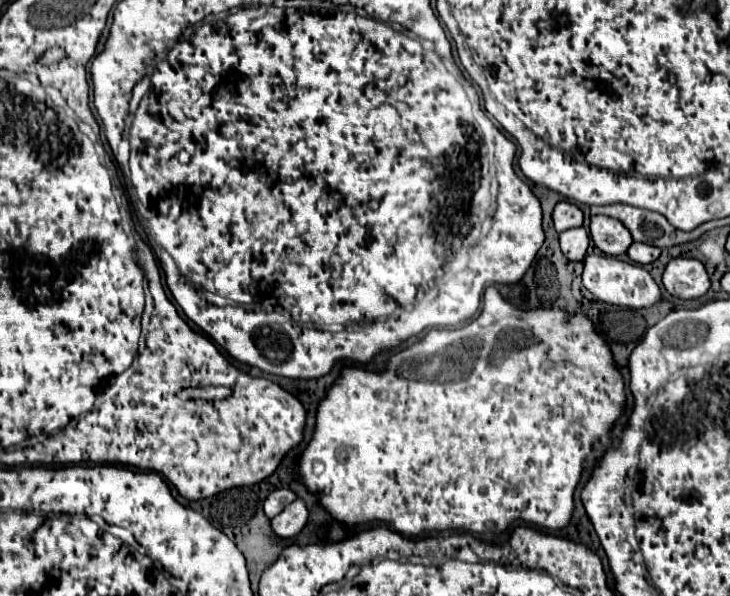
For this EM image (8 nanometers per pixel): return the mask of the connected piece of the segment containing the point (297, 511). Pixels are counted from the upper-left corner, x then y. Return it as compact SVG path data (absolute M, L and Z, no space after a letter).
M297 499L271 521L271 529L277 537L289 539L289 537L295 537L303 529L305 523L307 523L307 509L303 501Z

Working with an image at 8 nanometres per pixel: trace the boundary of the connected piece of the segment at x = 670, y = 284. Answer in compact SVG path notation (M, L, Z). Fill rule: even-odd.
M671 259L663 271L665 289L679 299L697 299L709 289L709 275L705 265L697 259Z

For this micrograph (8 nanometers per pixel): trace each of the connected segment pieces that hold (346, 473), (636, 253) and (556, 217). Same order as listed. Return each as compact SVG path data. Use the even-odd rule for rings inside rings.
M487 287L485 291L485 307L481 311L481 315L477 319L473 319L471 323L463 325L461 329L431 329L423 339L419 339L417 343L413 343L411 347L403 349L403 351L397 351L391 355L389 363L381 369L381 371L369 371L369 369L363 369L363 367L343 367L341 369L341 375L337 377L337 381L333 383L333 387L327 391L325 399L319 401L317 405L317 413L315 413L315 431L313 431L313 437L309 441L309 445L305 447L305 451L297 457L297 479L305 485L305 489L309 493L313 493L319 501L319 505L339 523L343 523L345 527L351 527L351 525L357 525L357 523L367 523L367 521L385 521L389 523L395 531L407 535L407 537L421 537L423 533L443 533L443 531L451 531L451 529L461 529L461 531L471 531L471 533L493 533L493 535L503 535L509 525L513 521L525 521L529 525L535 525L535 527L543 527L543 529L551 529L551 531L557 531L557 529L563 529L571 523L573 519L573 513L575 513L575 501L573 501L573 495L575 495L575 487L579 485L581 481L581 475L583 475L583 469L585 469L585 461L587 461L587 455L591 455L597 447L599 441L607 439L611 435L611 431L615 429L615 423L617 419L623 415L625 411L625 403L627 403L627 393L625 393L625 383L623 383L623 375L621 371L617 369L617 363L613 359L613 353L609 349L609 345L605 343L605 339L597 333L595 329L595 323L583 315L583 313L567 313L565 309L555 309L555 307L535 307L535 309L519 309L517 305L513 305L511 301L505 301L501 297L501 293L495 289L495 287ZM315 461L321 461L325 463L325 473L321 475L315 475L313 473L313 463Z
M631 243L631 247L627 249L627 255L631 257L631 261L647 265L647 263L653 263L661 255L661 249L647 243Z
M559 201L553 209L553 223L555 223L555 231L567 231L573 227L581 227L583 225L583 213L577 205L569 203L569 201Z

